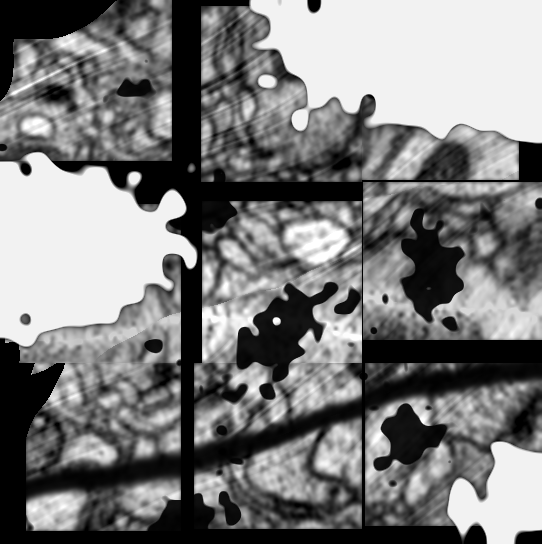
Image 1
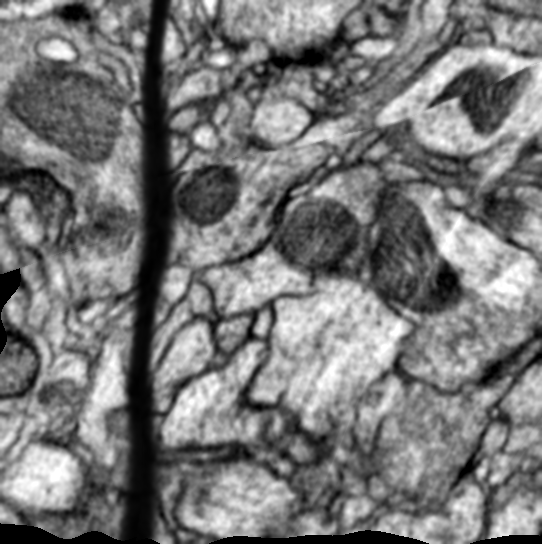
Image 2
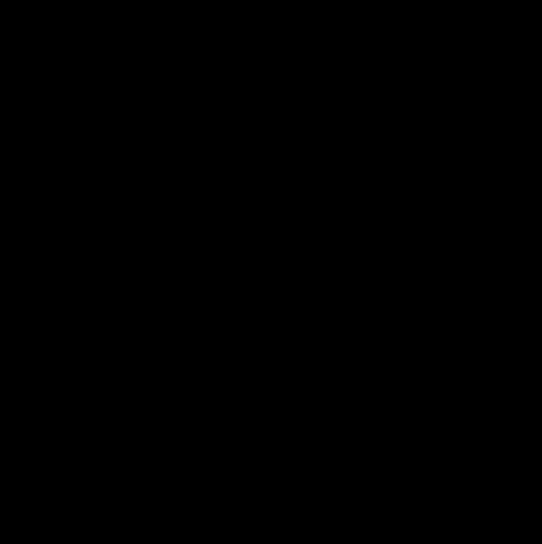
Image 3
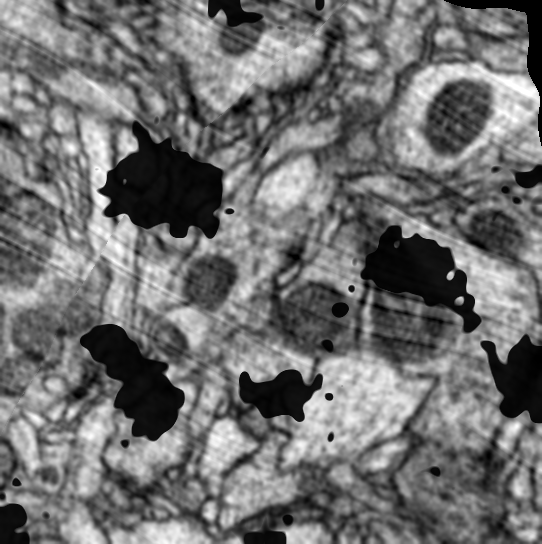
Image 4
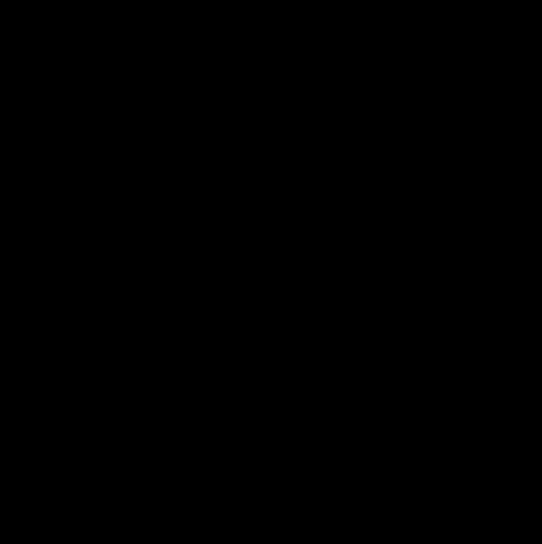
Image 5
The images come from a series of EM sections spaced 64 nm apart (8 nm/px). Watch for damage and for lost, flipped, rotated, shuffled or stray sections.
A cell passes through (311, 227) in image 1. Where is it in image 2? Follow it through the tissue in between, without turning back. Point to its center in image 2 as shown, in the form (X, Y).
(280, 121)

